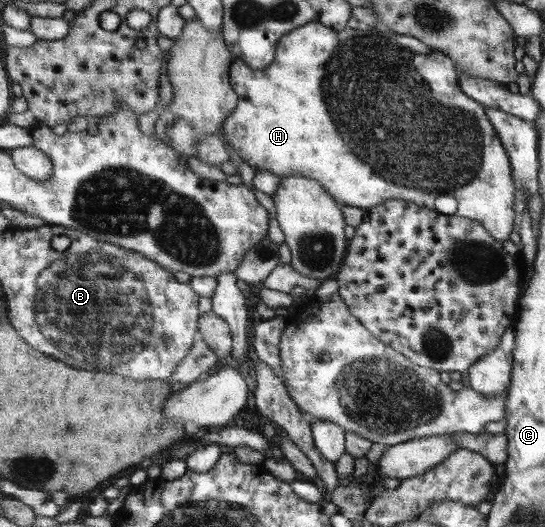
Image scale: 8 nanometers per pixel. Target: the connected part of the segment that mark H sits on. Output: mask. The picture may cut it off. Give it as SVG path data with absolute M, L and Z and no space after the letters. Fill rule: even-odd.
M318 22L289 31L278 42L276 53L277 63L273 63L273 67L269 67L267 71L253 71L253 68L239 59L235 59L232 63L231 83L239 96L239 101L232 115L221 128L223 128L223 139L227 139L245 163L257 170L271 171L281 178L299 174L317 180L325 187L325 190L331 192L337 203L364 210L371 210L390 199L402 199L435 210L435 199L439 195L452 195L458 203L455 213L457 216L477 219L495 239L501 239L502 242L509 239L513 231L513 223L515 223L515 212L517 212L515 211L512 161L509 159L508 151L499 133L492 127L485 107L472 96L465 94L460 86L459 71L447 55L429 48L416 36L399 35L381 27L357 29L347 27L345 30L335 31Z

